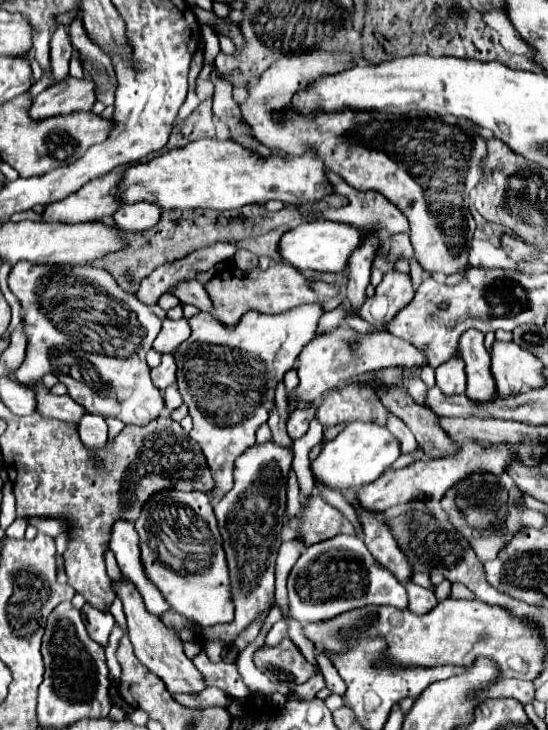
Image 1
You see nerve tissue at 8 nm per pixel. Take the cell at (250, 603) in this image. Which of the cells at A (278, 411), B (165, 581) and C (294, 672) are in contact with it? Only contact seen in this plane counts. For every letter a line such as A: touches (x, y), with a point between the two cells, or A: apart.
A: touches (280, 445)
B: touches (228, 572)
C: apart

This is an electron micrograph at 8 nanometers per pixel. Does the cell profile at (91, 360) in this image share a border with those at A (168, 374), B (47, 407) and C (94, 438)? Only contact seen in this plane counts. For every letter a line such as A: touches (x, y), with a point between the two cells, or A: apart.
A: touches (152, 383)
B: touches (77, 402)
C: touches (96, 414)

